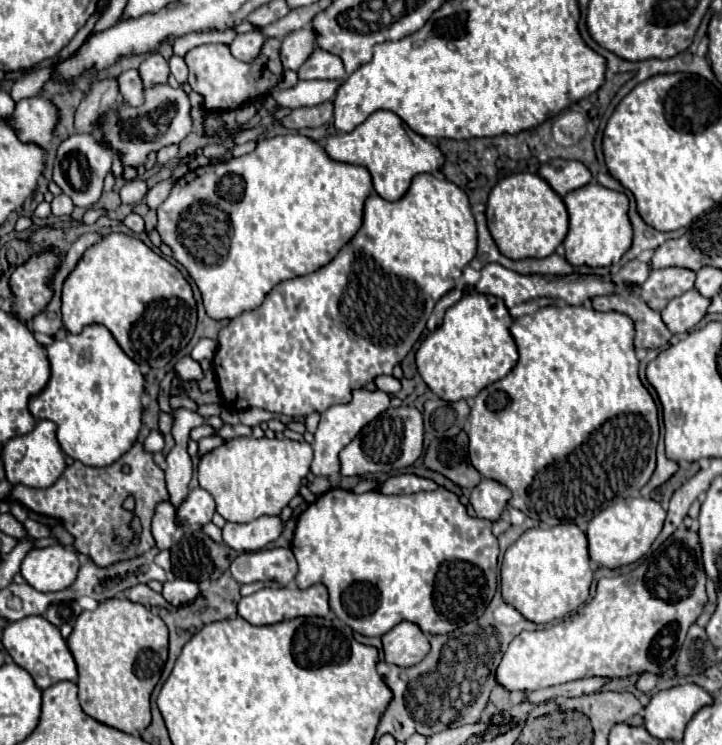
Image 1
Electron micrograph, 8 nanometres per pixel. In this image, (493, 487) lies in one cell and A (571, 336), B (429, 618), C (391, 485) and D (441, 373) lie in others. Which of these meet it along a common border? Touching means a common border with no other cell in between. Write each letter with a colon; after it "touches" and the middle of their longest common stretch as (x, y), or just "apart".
A: touches (503, 485)
B: touches (481, 518)
C: apart
D: apart

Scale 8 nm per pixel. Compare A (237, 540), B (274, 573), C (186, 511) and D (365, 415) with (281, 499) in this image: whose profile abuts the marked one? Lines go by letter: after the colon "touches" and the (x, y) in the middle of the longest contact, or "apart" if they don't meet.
A: touches (252, 520)
B: apart
C: touches (210, 494)
D: touches (312, 457)

